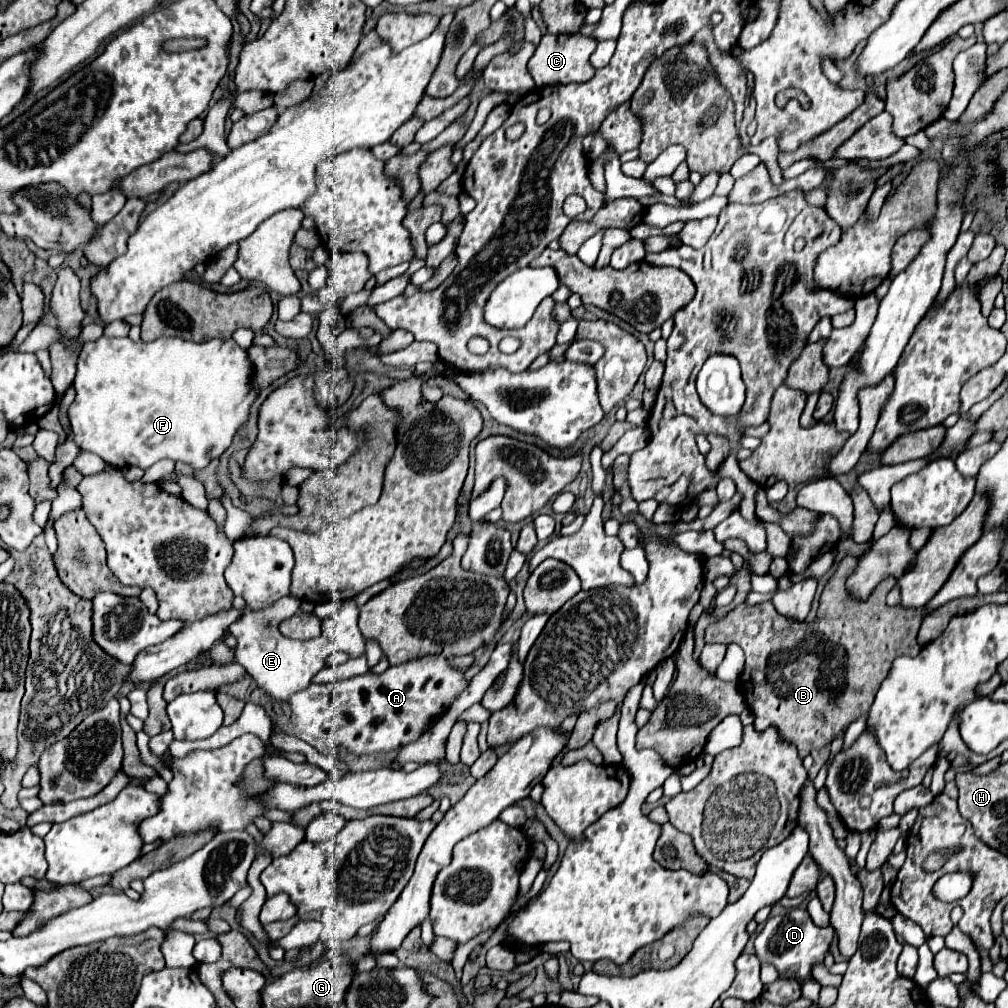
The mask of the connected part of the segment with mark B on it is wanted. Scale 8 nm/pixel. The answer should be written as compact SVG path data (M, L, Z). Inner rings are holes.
M845 557L839 561L833 577L825 585L820 597L816 619L809 623L791 623L785 617L781 617L773 603L761 603L761 605L739 605L727 617L719 619L717 623L707 627L707 641L709 643L737 643L745 651L745 671L739 679L739 691L745 695L747 705L753 709L757 717L757 731L765 731L769 725L777 727L779 739L793 743L803 759L813 749L827 747L833 737L843 731L847 725L851 725L859 715L867 713L875 691L883 683L883 679L889 675L891 663L903 655L917 655L919 643L917 643L917 631L921 627L921 621L927 615L927 607L887 607L885 595L889 593L893 579L885 579L877 591L869 597L869 601L853 601L845 593L845 579L855 569L857 559ZM747 627L757 627L759 633L755 637L749 637L745 633Z

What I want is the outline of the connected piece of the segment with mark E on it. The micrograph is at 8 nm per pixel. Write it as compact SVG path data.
M287 595L275 603L275 607L265 607L263 611L249 611L243 615L237 623L229 627L229 633L237 639L235 647L235 661L249 673L249 677L255 679L255 683L267 691L275 699L287 701L295 691L311 685L311 677L323 669L325 659L333 651L345 651L349 659L355 659L359 655L365 655L365 641L361 637L361 631L357 627L359 609L355 601L347 601L337 617L329 617L322 620L323 631L320 636L309 641L293 641L279 633L277 625L291 617L297 611L297 599Z

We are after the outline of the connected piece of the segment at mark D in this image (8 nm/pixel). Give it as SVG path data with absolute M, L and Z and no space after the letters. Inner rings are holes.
M791 909L785 915L769 917L761 933L755 937L755 951L759 961L771 963L779 969L781 977L801 977L809 979L811 977L811 965L817 961L823 961L825 953L829 951L831 939L835 931L833 927L815 927L811 921L809 913L805 909Z

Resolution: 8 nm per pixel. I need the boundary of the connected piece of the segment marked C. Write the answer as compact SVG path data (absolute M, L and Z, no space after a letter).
M577 33L569 35L545 35L529 61L529 73L535 79L537 87L547 85L567 85L567 83L585 83L595 75L595 69L589 63L591 53L595 51L597 41Z

